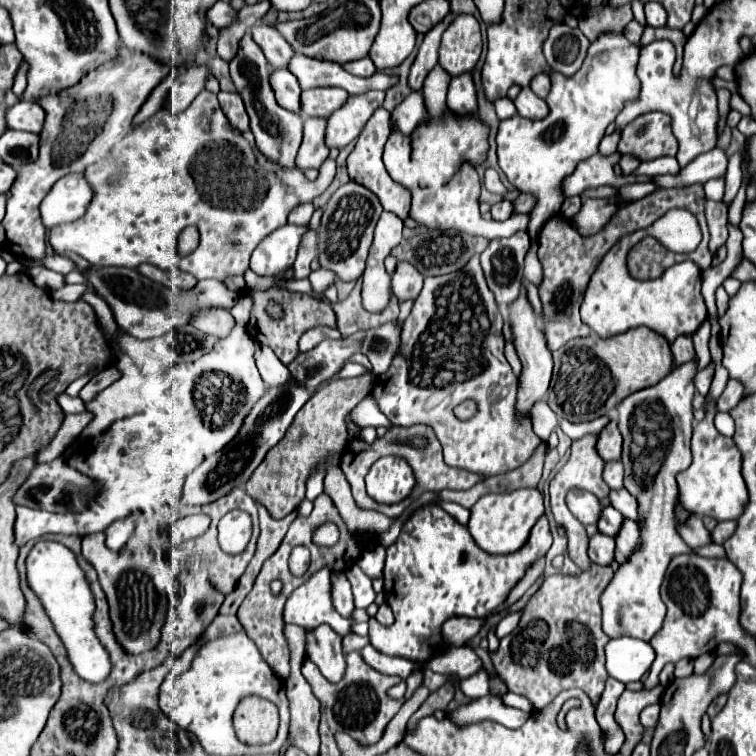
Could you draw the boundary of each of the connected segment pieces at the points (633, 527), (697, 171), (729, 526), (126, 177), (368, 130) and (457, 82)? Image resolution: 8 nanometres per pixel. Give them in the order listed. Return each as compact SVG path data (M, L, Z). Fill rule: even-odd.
M626 519L618 537L616 537L616 561L618 561L618 565L624 565L624 561L628 561L628 553L632 553L632 549L636 549L638 543L640 543L640 529L634 521Z
M716 147L708 153L702 153L696 157L692 163L688 163L680 175L656 175L652 177L652 183L658 187L686 187L686 185L696 185L696 183L706 183L710 179L722 177L728 167L728 157L726 151Z
M720 521L716 525L716 529L712 531L712 539L714 539L714 543L722 545L734 531L736 531L736 521Z
M206 89L198 93L186 111L178 115L158 111L154 115L156 117L148 119L136 129L132 128L130 121L130 131L108 149L108 153L102 157L104 160L86 169L86 179L94 189L94 199L82 219L72 225L58 225L50 231L50 245L58 255L76 253L96 267L112 265L136 269L142 263L150 263L162 269L182 269L192 273L196 279L226 281L234 275L242 277L250 269L250 253L256 249L256 245L286 223L292 207L312 201L334 179L336 163L334 159L326 159L316 181L308 181L304 173L294 167L286 183L272 169L272 163L258 159L252 133L232 129L218 105L216 95ZM200 117L208 117L208 121L212 121L212 129L200 129ZM188 225L196 225L200 229L200 245L188 257L180 257L178 235Z
M382 107L382 109L376 109L374 115L368 119L368 123L364 125L364 129L362 129L362 133L356 141L354 151L348 155L348 175L350 175L352 181L364 185L374 195L378 195L378 199L380 199L380 203L386 211L392 211L400 219L406 219L408 209L410 209L410 193L390 179L390 175L388 175L388 171L384 169L384 163L382 163L382 147L384 147L388 135L390 135L390 111L386 111Z
M470 73L452 77L452 83L448 87L448 107L454 113L476 113L478 109L478 95L476 95L476 87L472 81Z

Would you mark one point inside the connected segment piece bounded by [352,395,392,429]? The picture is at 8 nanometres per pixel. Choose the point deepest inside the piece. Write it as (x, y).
(366, 414)

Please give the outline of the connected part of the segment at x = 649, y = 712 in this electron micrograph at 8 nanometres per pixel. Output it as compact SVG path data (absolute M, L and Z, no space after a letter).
M648 705L648 707L640 713L640 721L642 721L642 725L644 725L646 729L656 727L658 717L660 717L660 705Z

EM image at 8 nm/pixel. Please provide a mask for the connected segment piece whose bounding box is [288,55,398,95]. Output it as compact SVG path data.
M294 55L288 69L298 77L302 89L314 89L314 87L340 87L346 89L350 95L366 93L372 89L388 89L398 79L374 73L372 77L356 77L352 73L346 73L342 65L336 65L332 61L320 61L304 55Z

